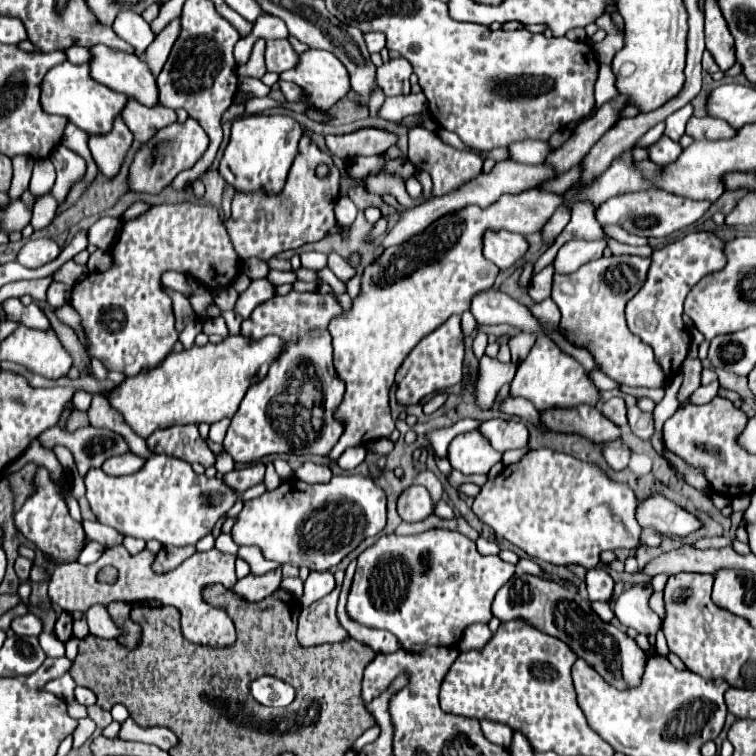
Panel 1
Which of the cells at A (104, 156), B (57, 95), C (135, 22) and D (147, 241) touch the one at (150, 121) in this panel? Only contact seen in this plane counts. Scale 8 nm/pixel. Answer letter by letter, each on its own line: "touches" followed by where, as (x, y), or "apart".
A: touches (126, 126)
B: touches (124, 105)
C: apart
D: apart

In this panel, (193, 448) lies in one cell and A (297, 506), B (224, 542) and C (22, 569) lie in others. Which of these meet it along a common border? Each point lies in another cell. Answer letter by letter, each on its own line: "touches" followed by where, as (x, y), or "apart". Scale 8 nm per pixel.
A: apart
B: apart
C: apart

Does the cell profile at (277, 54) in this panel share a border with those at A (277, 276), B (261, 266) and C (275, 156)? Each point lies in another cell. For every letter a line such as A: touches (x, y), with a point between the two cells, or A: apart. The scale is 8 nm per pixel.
A: apart
B: apart
C: apart

